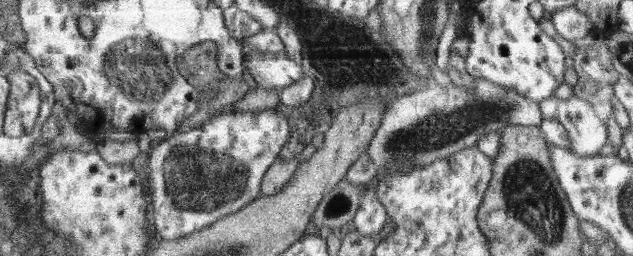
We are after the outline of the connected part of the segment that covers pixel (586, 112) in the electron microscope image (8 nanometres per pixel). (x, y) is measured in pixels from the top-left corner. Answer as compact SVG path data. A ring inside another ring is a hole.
M551 96L539 103L543 110L544 119L560 119L569 132L570 141L574 155L578 157L593 158L600 156L600 150L612 144L612 136L608 136L608 119L596 114L595 108L583 99L572 97L570 100L562 100L556 96Z

